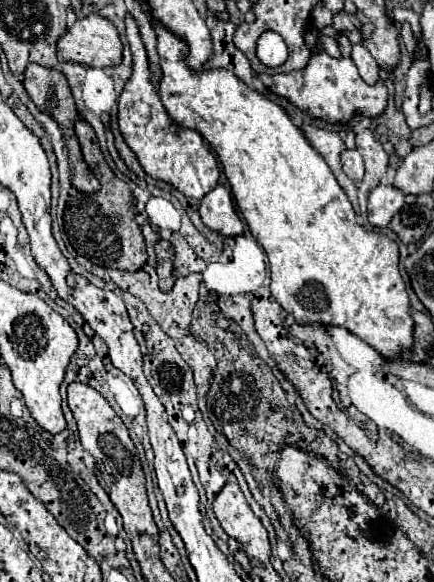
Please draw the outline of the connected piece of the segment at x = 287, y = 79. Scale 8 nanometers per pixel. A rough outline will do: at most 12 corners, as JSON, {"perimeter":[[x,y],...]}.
{"perimeter":[[311,55],[301,71],[259,75],[273,93],[329,123],[387,105],[349,57]]}

